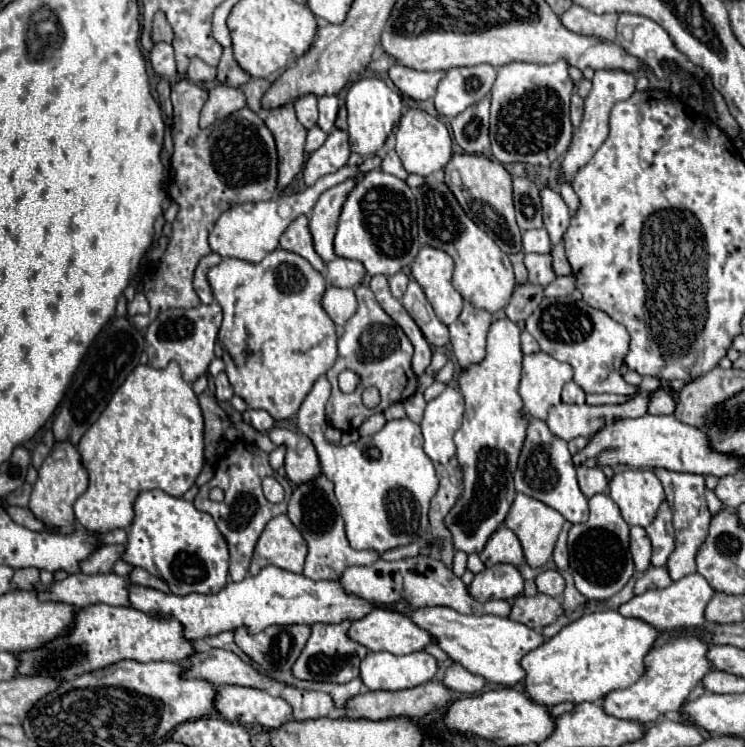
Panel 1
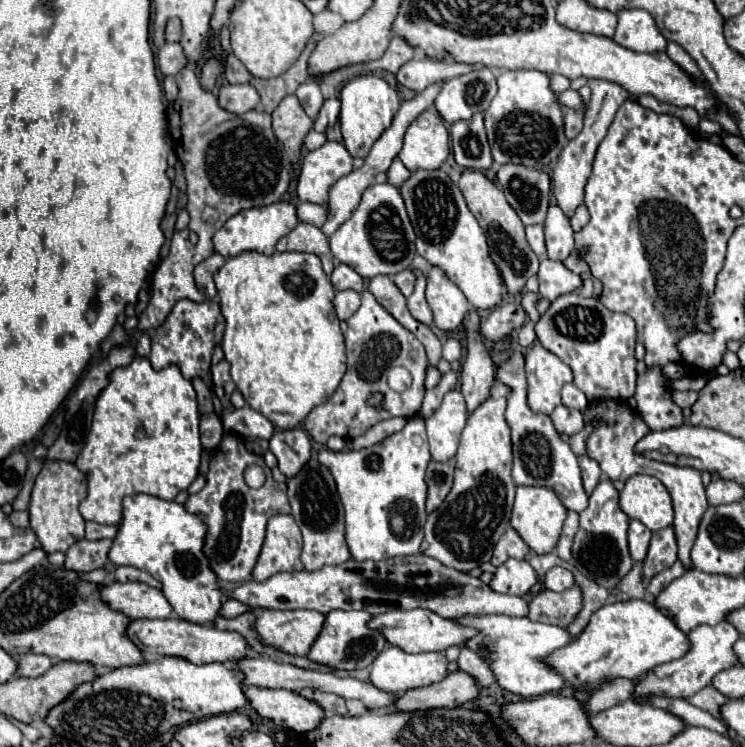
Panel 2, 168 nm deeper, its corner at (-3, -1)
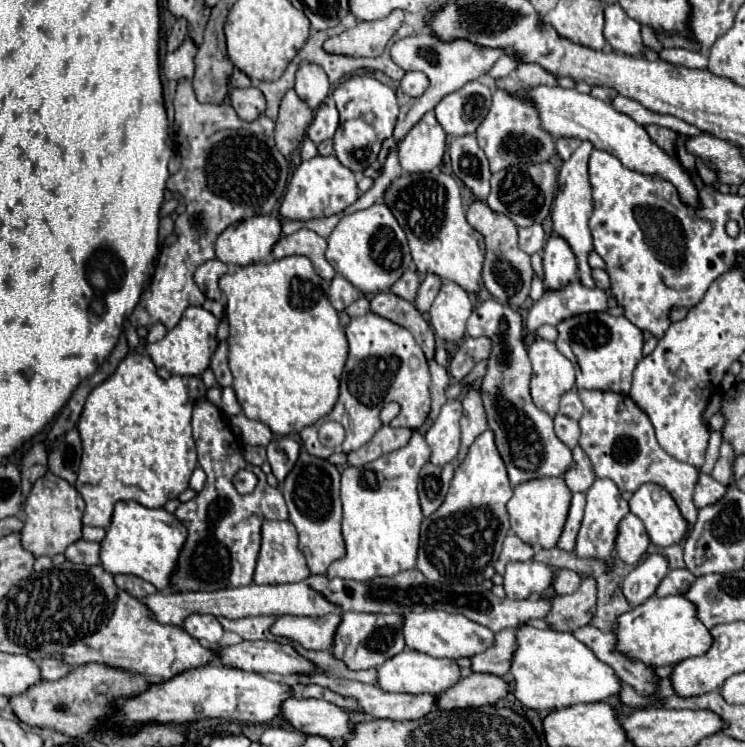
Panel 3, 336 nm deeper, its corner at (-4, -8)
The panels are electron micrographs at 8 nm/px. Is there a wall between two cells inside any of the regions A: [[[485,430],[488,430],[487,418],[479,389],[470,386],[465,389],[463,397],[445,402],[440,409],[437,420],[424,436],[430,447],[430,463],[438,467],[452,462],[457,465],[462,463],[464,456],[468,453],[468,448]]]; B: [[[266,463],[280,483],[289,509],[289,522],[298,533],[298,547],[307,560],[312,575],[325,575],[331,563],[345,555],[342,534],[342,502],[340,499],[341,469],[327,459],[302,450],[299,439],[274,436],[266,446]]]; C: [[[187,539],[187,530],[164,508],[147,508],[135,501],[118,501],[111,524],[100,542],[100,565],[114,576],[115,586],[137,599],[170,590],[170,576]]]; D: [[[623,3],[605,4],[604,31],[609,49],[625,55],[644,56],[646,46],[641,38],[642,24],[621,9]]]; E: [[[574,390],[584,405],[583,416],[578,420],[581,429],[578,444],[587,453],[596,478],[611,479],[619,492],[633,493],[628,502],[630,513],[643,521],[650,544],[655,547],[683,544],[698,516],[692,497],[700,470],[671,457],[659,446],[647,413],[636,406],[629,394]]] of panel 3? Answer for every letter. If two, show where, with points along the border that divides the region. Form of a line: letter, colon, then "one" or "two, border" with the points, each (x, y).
A: two, border (461, 398), (462, 414), (459, 419), (460, 444), (455, 462)
B: two, border (301, 449), (291, 467), (281, 484)
C: two, border (114, 576), (117, 573), (134, 574), (150, 582), (158, 591)
D: one
E: two, border (633, 493), (645, 482), (658, 484), (670, 495), (680, 514), (687, 521), (689, 530)

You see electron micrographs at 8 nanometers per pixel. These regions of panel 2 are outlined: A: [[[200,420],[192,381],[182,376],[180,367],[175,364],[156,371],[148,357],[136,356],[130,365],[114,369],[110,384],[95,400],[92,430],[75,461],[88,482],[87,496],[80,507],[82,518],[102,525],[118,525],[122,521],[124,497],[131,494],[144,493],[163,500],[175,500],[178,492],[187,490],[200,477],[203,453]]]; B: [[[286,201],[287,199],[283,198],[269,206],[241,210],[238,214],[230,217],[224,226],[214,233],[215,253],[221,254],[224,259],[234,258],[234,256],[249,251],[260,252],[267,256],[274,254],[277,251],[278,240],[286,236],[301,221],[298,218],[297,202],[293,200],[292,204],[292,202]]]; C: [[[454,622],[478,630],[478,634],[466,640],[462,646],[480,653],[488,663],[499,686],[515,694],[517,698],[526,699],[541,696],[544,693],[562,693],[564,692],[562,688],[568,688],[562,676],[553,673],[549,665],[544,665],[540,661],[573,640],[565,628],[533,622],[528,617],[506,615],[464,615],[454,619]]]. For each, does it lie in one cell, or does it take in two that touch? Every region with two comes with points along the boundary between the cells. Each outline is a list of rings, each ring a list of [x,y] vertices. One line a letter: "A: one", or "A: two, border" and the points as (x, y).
A: one
B: one
C: one

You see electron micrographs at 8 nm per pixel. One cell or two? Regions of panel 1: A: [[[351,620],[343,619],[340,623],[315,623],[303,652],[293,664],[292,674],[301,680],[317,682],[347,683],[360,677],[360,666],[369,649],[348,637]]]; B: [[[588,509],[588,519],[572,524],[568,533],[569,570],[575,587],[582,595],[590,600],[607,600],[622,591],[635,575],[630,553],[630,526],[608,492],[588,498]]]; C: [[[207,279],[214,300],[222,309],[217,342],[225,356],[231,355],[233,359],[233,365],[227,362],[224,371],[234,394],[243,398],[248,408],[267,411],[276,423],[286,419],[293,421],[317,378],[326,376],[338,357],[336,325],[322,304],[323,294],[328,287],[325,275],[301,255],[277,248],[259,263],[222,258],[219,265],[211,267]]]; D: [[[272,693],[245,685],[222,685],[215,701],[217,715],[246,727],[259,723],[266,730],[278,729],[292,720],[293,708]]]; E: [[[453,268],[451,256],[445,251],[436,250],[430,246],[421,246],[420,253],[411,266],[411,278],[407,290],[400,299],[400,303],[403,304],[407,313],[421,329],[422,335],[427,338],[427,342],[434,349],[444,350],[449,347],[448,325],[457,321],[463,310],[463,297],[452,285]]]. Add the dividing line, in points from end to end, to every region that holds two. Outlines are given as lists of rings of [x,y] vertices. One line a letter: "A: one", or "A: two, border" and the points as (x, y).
A: one
B: one
C: one
D: one
E: two, border (411, 277), (424, 292), (434, 314), (447, 326)

